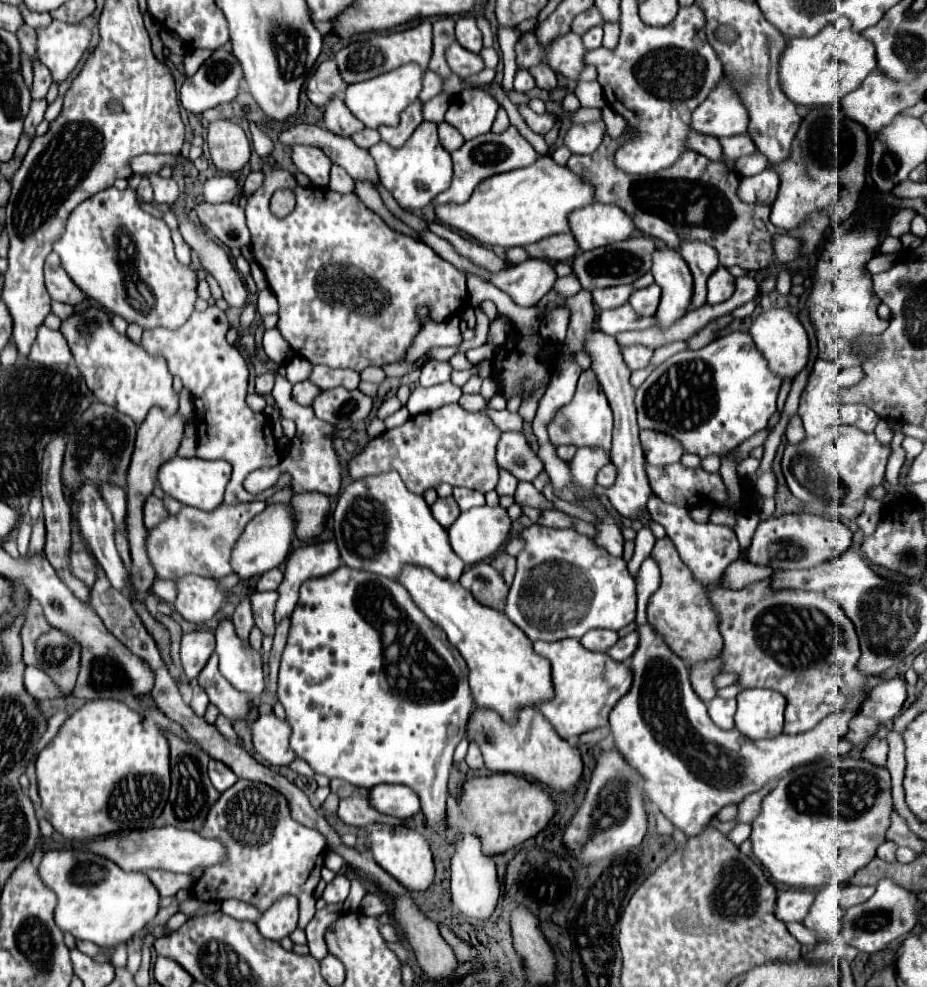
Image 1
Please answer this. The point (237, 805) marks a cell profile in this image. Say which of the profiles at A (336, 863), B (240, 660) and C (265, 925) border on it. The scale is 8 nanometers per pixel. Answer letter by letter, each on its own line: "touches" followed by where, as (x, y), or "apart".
A: touches (324, 857)
B: apart
C: touches (297, 905)

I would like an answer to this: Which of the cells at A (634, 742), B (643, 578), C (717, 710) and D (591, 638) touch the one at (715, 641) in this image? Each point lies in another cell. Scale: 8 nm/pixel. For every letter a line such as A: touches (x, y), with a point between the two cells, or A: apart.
A: touches (668, 645)
B: touches (655, 589)
C: apart
D: apart

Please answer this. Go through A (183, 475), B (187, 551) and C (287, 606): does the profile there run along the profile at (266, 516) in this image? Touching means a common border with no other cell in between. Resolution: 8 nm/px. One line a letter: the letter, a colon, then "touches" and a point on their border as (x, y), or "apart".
A: apart
B: touches (240, 536)
C: touches (287, 555)

